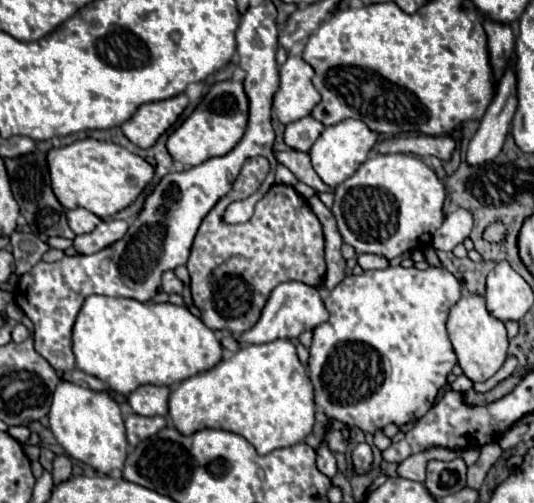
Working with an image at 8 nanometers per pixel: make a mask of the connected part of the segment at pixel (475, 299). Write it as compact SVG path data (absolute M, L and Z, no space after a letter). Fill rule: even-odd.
M462 296L462 300L450 310L448 322L446 322L450 342L454 346L454 352L458 356L458 364L464 370L464 376L468 376L472 382L484 382L492 378L500 366L508 358L508 338L506 328L500 320L492 318L486 310L482 296Z

